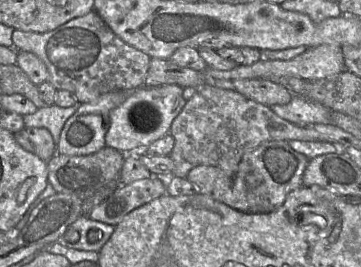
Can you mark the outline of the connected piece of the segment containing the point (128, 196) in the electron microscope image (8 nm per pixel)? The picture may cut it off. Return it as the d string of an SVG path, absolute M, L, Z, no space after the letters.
M155 175L130 184L120 184L91 210L89 218L115 227L128 213L164 194L165 182Z

